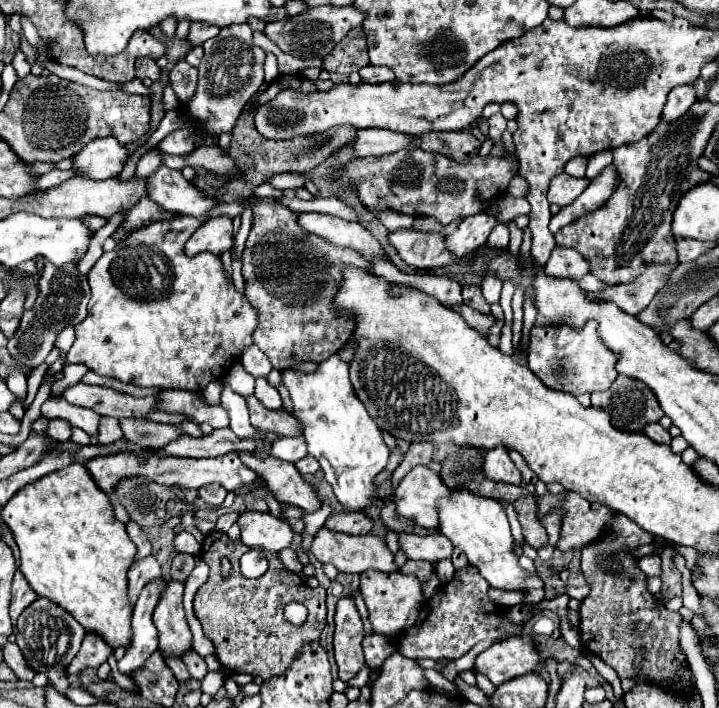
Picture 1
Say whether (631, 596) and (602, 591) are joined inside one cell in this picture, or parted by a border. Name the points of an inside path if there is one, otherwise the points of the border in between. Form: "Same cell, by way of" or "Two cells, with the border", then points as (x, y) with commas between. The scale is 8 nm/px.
Same cell, by way of (616, 597)

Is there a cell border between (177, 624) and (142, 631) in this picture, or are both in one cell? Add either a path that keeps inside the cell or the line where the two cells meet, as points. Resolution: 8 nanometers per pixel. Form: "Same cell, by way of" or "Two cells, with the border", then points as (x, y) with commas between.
Two cells, with the border (158, 650), (158, 629), (153, 623), (152, 616), (166, 587), (166, 582)

